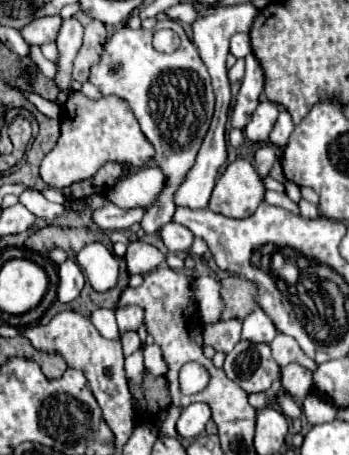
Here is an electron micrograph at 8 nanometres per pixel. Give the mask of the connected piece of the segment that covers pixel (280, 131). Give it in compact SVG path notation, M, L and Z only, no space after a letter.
M279 109L279 119L277 121L279 123L275 125L275 129L269 135L269 145L275 145L275 147L283 149L287 145L287 139L291 135L291 131L295 129L295 123L293 123L293 119L289 117L289 113L285 109Z

